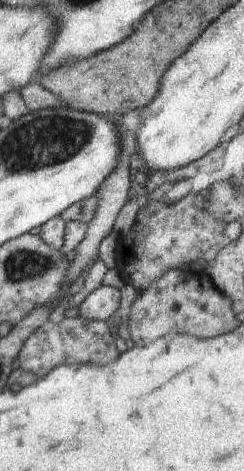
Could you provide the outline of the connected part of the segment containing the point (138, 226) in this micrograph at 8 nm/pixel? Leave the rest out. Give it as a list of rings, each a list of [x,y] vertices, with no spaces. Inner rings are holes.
[[[202,189],[197,193],[190,192],[177,202],[159,199],[148,202],[138,210],[135,218],[135,234],[133,246],[123,250],[123,256],[131,260],[135,256],[135,263],[139,266],[123,266],[120,276],[129,282],[137,292],[144,291],[153,282],[163,278],[171,268],[179,268],[187,262],[196,262],[199,258],[210,258],[225,243],[223,231],[227,224],[219,222],[207,209],[210,192]],[[127,252],[127,254],[125,254]]]

